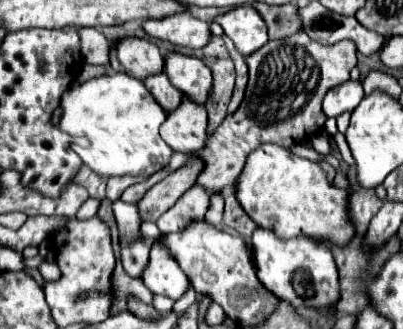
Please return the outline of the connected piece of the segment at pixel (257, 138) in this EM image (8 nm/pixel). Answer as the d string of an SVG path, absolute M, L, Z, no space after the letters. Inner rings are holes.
M298 32L284 40L270 40L270 42L266 42L266 46L262 46L262 50L256 50L254 54L250 54L246 58L246 64L250 68L246 96L244 96L240 108L232 116L224 118L224 122L216 128L216 132L208 138L206 146L200 150L202 158L206 160L206 168L198 176L196 184L204 186L210 194L222 192L224 188L228 188L228 182L236 182L236 178L240 176L240 172L244 168L248 154L252 150L256 150L260 144L274 142L274 144L288 148L294 144L308 142L312 138L312 134L318 134L324 128L326 114L322 112L322 100L324 100L326 92L330 88L340 86L342 82L350 80L350 70L356 66L356 62L358 62L358 58L356 58L354 42L342 40L332 46L324 46L324 44L314 42L306 32L302 32L302 34Z

